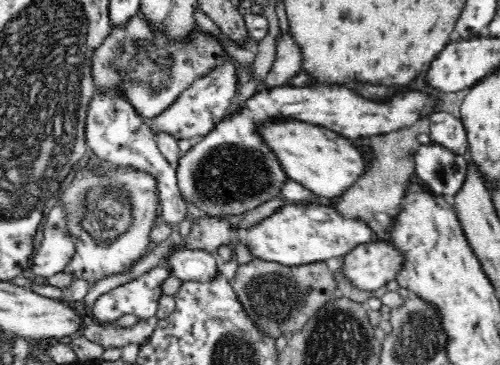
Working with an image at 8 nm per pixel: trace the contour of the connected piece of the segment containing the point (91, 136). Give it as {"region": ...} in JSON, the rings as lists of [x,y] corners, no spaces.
{"region":[[[117,86],[95,92],[90,100],[85,124],[87,146],[102,160],[110,160],[122,167],[134,168],[138,172],[150,174],[157,181],[159,188],[160,218],[166,220],[170,226],[179,224],[179,228],[184,228],[190,217],[186,217],[188,210],[177,186],[175,168],[160,153],[149,120],[140,117],[127,98],[128,96],[125,96]]]}

